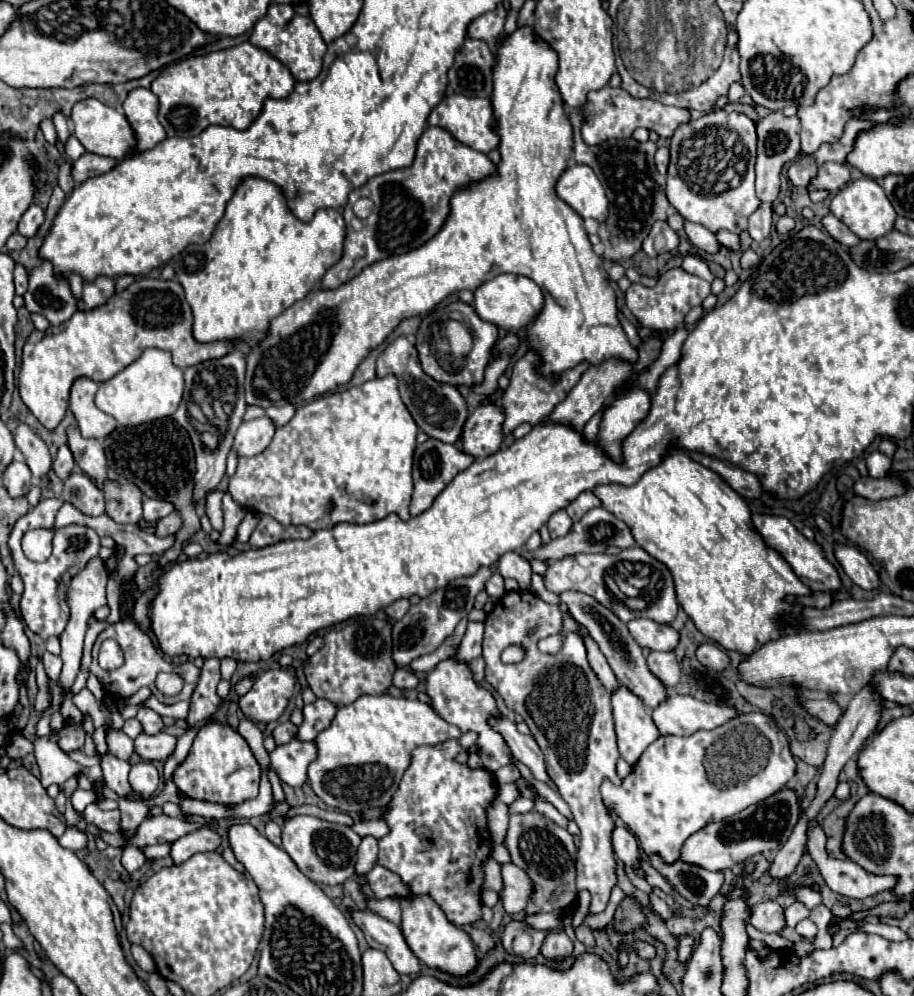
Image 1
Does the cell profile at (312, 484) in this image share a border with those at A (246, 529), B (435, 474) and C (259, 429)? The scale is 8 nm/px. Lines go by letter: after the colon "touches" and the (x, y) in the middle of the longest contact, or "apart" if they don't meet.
A: touches (253, 511)
B: touches (412, 480)
C: touches (264, 449)

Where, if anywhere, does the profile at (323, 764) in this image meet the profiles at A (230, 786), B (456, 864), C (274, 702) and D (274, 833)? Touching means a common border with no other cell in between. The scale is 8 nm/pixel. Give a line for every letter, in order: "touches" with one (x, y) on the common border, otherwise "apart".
A: apart
B: touches (411, 760)
C: apart
D: apart

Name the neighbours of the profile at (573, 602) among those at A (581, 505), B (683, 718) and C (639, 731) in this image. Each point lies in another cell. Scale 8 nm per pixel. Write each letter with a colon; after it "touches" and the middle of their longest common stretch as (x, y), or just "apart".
A: apart
B: touches (661, 702)
C: touches (636, 695)

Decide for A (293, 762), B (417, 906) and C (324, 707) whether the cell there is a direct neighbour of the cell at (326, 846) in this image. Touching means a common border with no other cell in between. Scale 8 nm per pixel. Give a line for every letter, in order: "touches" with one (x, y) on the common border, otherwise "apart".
A: apart
B: apart
C: apart

